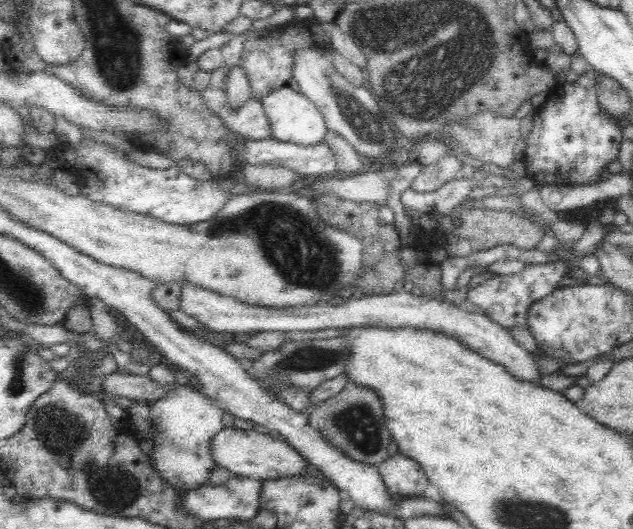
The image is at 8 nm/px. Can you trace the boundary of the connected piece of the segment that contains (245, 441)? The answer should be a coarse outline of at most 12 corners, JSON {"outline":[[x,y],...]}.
{"outline":[[223,428],[211,441],[217,467],[275,480],[305,476],[297,449],[256,430]]}

